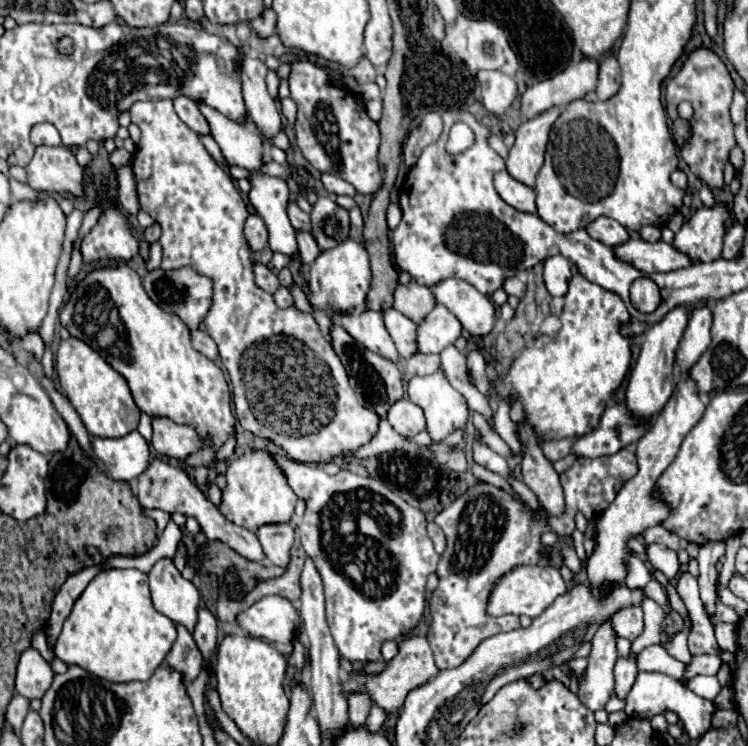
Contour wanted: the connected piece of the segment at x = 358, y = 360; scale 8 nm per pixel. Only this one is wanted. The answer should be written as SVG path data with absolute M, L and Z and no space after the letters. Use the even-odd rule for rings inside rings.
M334 322L330 326L330 338L332 338L332 348L336 352L336 356L340 358L340 362L344 364L344 368L348 370L352 388L356 390L356 396L360 400L360 404L372 412L376 412L380 418L386 418L388 408L402 398L404 388L402 388L402 374L398 370L398 366L392 360L386 360L382 356L378 356L376 352L370 352L366 348L360 348L354 338L338 324Z

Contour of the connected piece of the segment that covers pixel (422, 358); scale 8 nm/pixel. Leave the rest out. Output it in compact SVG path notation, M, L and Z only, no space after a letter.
M414 354L410 360L408 360L408 374L410 376L426 376L426 374L432 374L440 368L440 356L438 354Z

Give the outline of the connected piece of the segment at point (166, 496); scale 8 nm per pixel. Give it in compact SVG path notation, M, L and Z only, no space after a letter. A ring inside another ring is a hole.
M152 460L148 470L144 474L140 474L138 482L140 482L138 484L138 500L140 500L142 508L160 508L160 510L166 510L170 514L180 512L184 516L194 516L200 522L200 528L208 540L220 540L220 542L228 544L232 550L236 550L240 556L254 560L254 562L264 558L264 552L262 552L262 546L260 546L256 534L226 520L222 516L222 512L204 496L204 492L188 478L188 474L184 470L170 466L162 460Z

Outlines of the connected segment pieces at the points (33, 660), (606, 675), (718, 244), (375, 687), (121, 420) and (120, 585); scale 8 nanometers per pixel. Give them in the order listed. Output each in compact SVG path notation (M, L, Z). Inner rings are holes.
M28 648L26 652L22 652L16 674L16 692L20 696L26 696L28 700L42 698L44 692L50 688L52 678L54 672L38 650Z
M604 620L598 632L594 634L592 652L588 656L588 668L586 676L580 680L580 692L578 698L584 706L590 710L600 710L608 702L608 698L614 694L614 676L612 668L618 658L616 650L616 636L614 628L610 628L610 620Z
M724 204L696 210L696 214L684 222L680 232L676 232L672 246L678 248L678 252L690 256L692 264L712 262L720 258L726 218L728 212Z
M414 636L414 638L408 638L408 640L402 640L398 644L400 652L396 658L392 658L386 666L386 670L378 676L362 676L360 672L352 672L346 680L344 680L344 694L352 694L352 692L358 692L358 690L364 690L370 694L372 702L382 706L386 712L392 712L392 714L398 714L402 710L402 704L408 696L410 690L414 690L416 686L428 682L432 676L438 674L438 668L434 664L434 656L432 656L432 650L428 646L428 640L426 638L420 638L420 636Z
M72 336L68 340L62 340L56 352L56 372L62 392L68 396L92 436L122 438L136 430L140 410L132 400L126 380L88 344Z
M104 570L74 602L54 654L64 664L76 664L102 680L132 682L148 680L170 652L174 640L176 626L152 606L146 574L140 570Z

